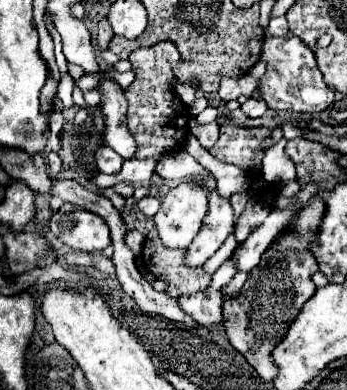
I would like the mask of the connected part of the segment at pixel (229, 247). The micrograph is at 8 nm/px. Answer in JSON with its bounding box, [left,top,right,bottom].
[203,232,238,275]

